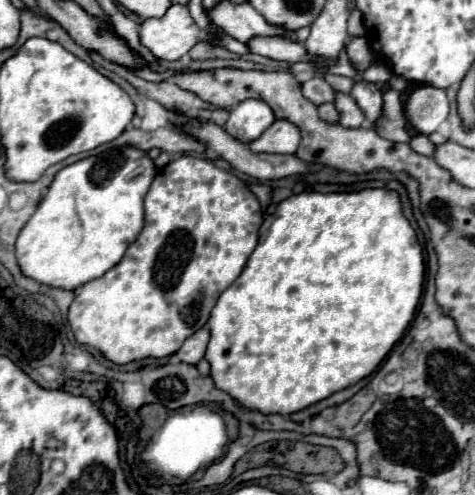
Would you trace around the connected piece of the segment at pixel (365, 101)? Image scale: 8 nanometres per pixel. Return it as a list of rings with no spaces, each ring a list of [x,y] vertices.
[[[357,79],[351,87],[351,97],[357,101],[357,105],[361,107],[361,111],[369,121],[375,121],[379,117],[383,105],[383,93],[373,83]]]

